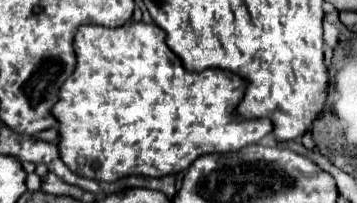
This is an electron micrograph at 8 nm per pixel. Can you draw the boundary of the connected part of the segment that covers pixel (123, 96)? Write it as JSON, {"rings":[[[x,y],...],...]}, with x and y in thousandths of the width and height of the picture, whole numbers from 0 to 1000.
{"rings":[[[381,108],[381,118],[347,118],[331,138],[286,138],[286,128],[230,128],[218,138],[213,177],[207,177],[207,266],[213,266],[213,325],[202,374],[185,394],[185,414],[174,414],[168,453],[162,453],[162,502],[146,522],[146,571],[162,601],[162,749],[174,798],[213,847],[218,867],[241,867],[241,877],[263,877],[280,897],[325,897],[336,877],[353,867],[420,867],[420,877],[448,877],[448,867],[471,867],[471,857],[499,857],[515,847],[549,778],[577,768],[577,759],[599,759],[599,749],[661,749],[695,709],[723,709],[728,680],[739,680],[745,660],[762,650],[762,611],[745,581],[728,591],[661,591],[655,552],[667,502],[683,473],[689,443],[689,404],[650,355],[633,345],[571,345],[571,355],[527,355],[515,345],[504,286],[465,227],[465,167],[454,158],[454,138],[443,138],[437,118],[403,118],[403,108]]]}

